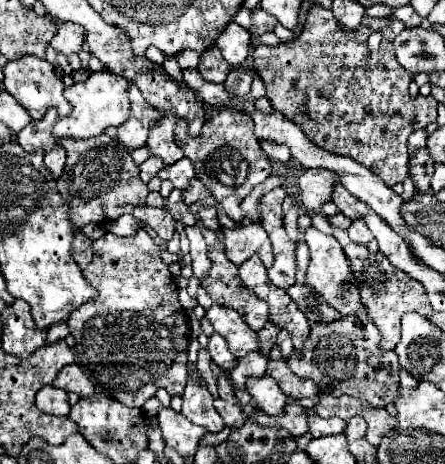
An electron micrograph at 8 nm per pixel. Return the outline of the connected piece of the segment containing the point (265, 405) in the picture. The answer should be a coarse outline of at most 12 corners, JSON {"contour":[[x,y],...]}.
{"contour":[[269,375],[249,377],[247,391],[267,415],[279,415],[285,395]]}

